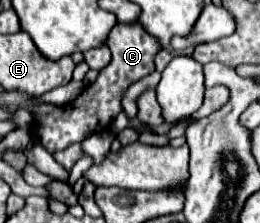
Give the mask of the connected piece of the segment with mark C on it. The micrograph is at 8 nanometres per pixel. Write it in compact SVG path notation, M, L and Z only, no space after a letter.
M138 22L132 24L116 24L106 40L108 48L112 50L112 62L100 70L100 76L94 84L86 86L84 92L70 104L66 106L30 106L30 112L36 112L40 118L36 120L36 136L42 142L42 146L48 152L56 152L56 150L64 150L74 142L82 142L84 136L88 132L102 132L108 130L112 120L116 118L116 114L122 110L122 94L126 92L126 88L152 74L154 72L154 56L160 52L158 42L154 42L154 38L144 32L144 28Z

